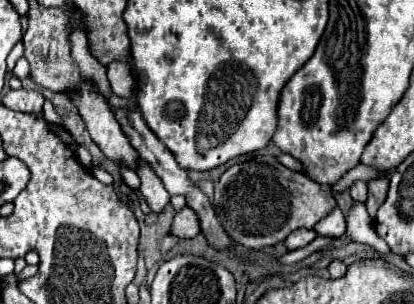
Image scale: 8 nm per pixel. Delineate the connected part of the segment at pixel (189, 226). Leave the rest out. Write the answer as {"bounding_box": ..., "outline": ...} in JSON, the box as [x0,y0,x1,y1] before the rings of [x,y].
{"bounding_box":[172,206,200,238],"outline":[[[184,206],[176,218],[174,218],[174,224],[172,224],[172,234],[178,236],[178,238],[194,238],[200,234],[200,220],[198,220],[198,214],[190,208],[190,206]]]}

